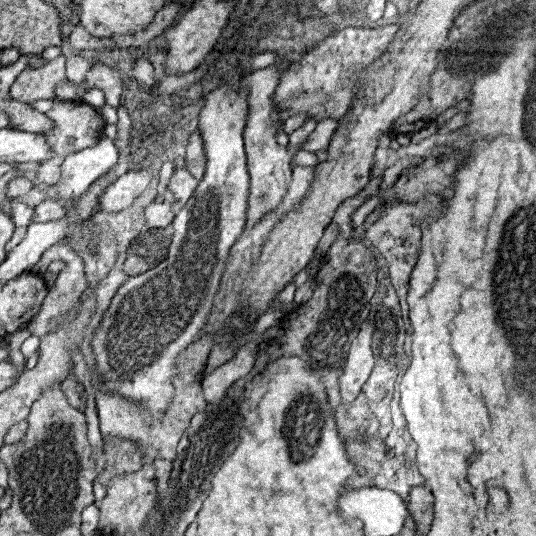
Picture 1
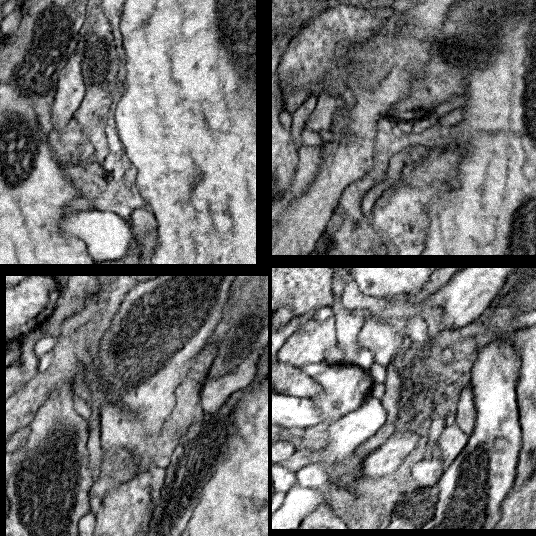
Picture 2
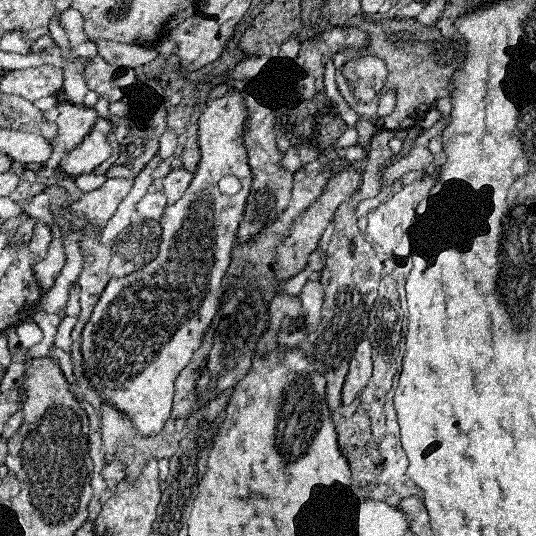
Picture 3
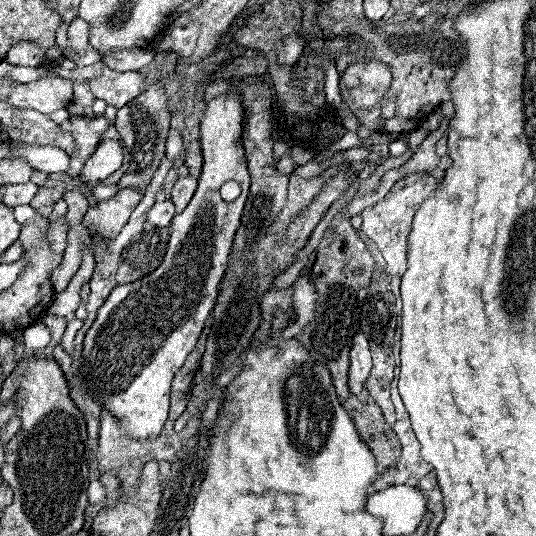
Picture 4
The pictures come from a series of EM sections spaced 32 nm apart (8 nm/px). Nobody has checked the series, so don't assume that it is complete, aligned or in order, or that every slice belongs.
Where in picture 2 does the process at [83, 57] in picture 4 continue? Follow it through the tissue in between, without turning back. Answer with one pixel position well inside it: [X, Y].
[385, 342]

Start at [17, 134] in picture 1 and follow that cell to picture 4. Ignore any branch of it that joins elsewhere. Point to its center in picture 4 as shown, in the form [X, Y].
[53, 161]

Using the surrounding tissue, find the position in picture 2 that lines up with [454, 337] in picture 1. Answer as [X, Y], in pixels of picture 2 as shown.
[175, 65]

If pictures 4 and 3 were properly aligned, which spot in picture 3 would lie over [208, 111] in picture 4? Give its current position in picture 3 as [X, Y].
[209, 111]

